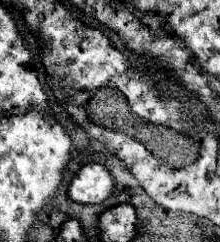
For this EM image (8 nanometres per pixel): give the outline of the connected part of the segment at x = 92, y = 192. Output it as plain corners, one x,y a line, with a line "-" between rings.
85,164
69,184
69,198
79,204
101,204
115,192
115,182
103,164

